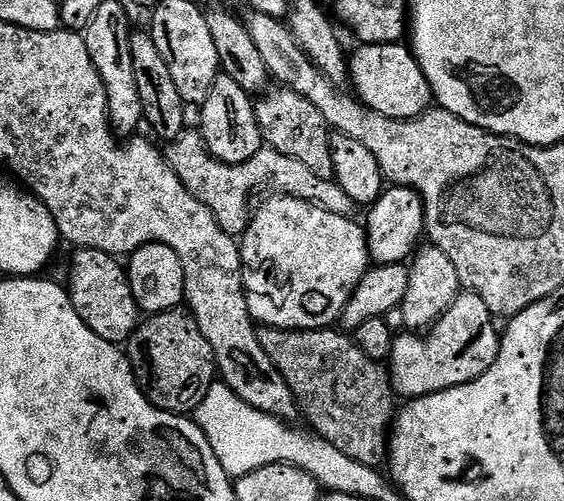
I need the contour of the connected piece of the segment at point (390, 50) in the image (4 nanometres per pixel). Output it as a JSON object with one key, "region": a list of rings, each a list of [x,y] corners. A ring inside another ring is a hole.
{"region":[[[406,43],[364,44],[356,49],[349,56],[349,84],[365,107],[394,120],[412,120],[432,107],[429,82]]]}

